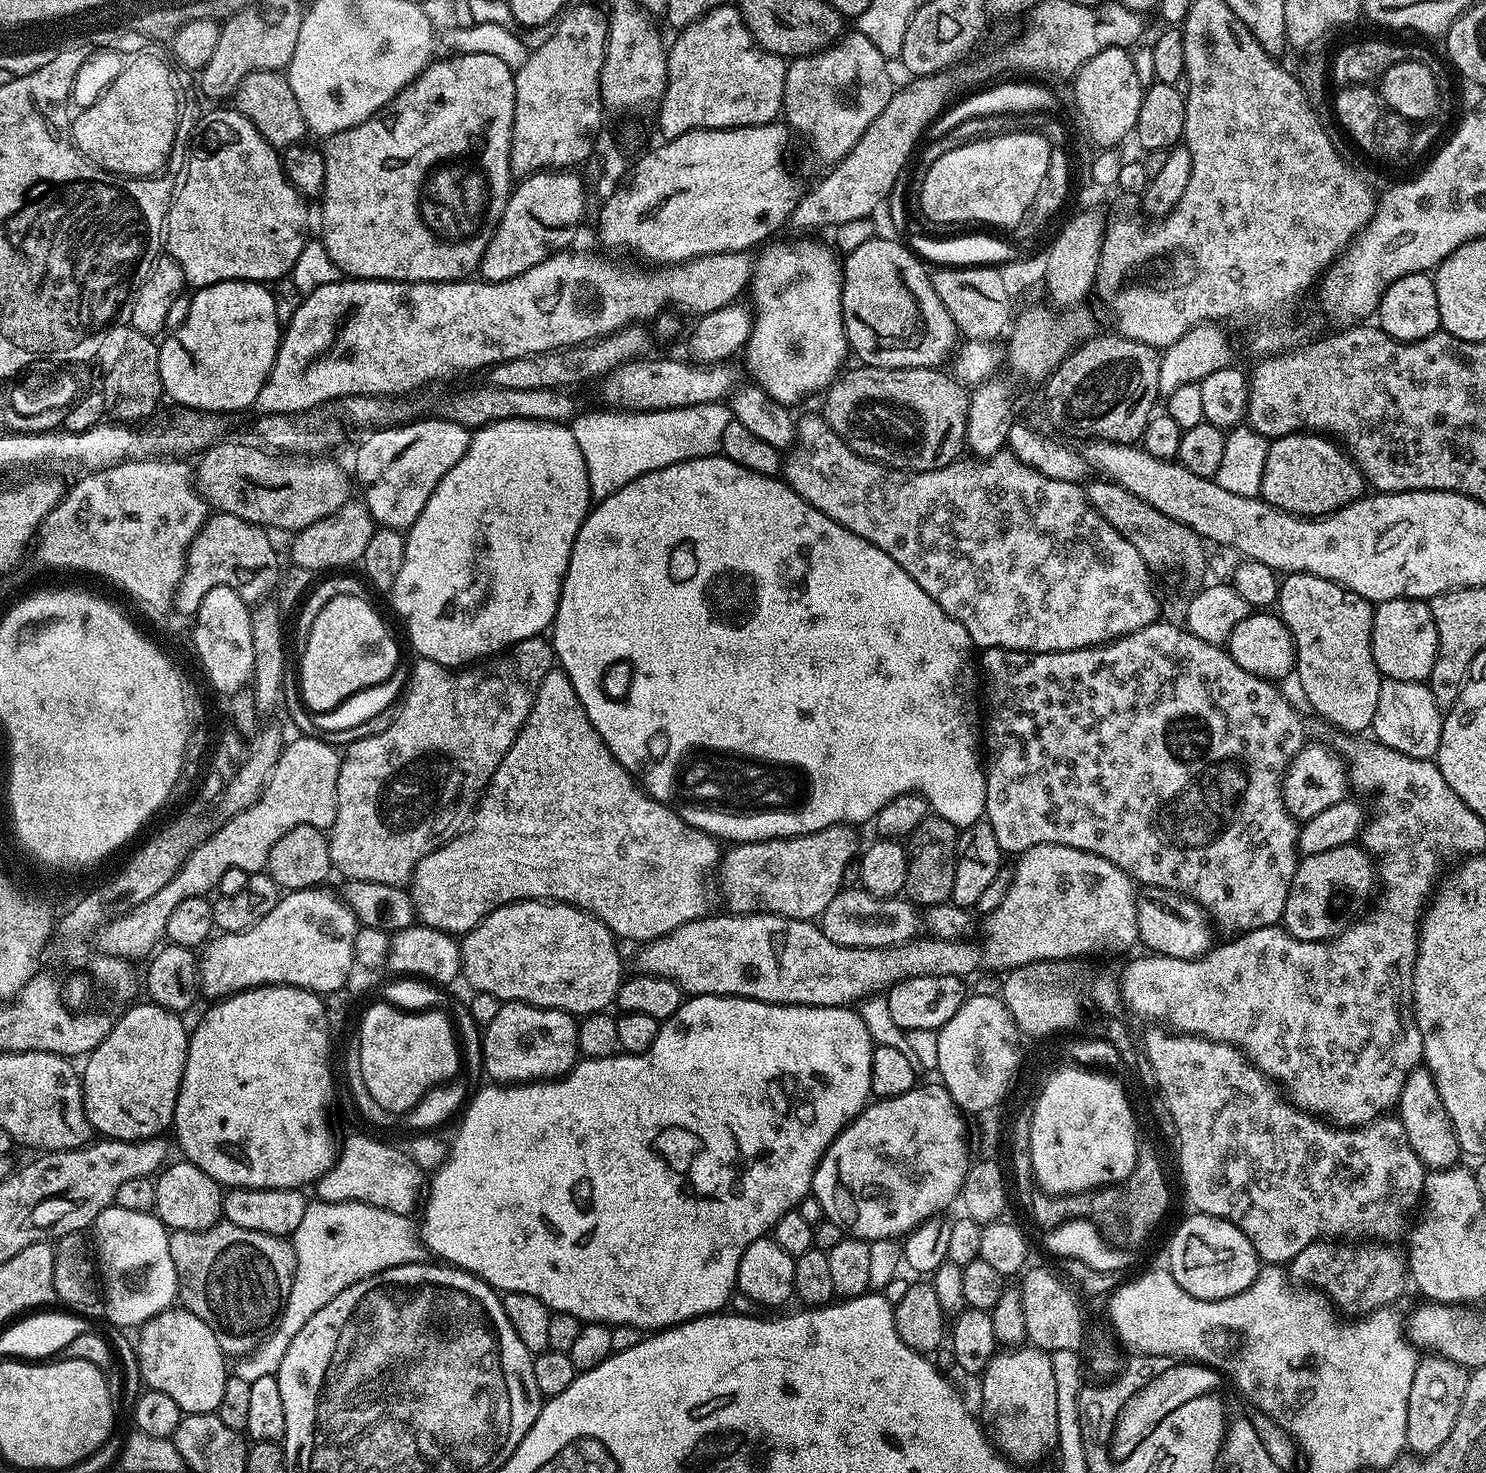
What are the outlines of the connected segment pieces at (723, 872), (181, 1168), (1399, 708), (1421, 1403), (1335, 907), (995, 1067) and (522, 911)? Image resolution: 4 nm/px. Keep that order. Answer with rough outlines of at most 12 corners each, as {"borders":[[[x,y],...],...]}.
{"borders":[[[855,827],[729,847],[725,909],[815,921]],[[183,1158],[155,1177],[154,1215],[173,1233],[222,1220],[222,1185]],[[1381,679],[1371,735],[1410,758],[1438,750],[1427,683]],[[1439,1354],[1417,1363],[1406,1445],[1428,1455],[1454,1430],[1469,1373]],[[1359,843],[1303,857],[1283,931],[1300,942],[1340,935],[1373,895]],[[999,995],[972,996],[939,1028],[943,1087],[992,1104],[1016,1065]],[[503,904],[462,980],[583,1018],[613,1007],[617,937],[575,904]]]}

